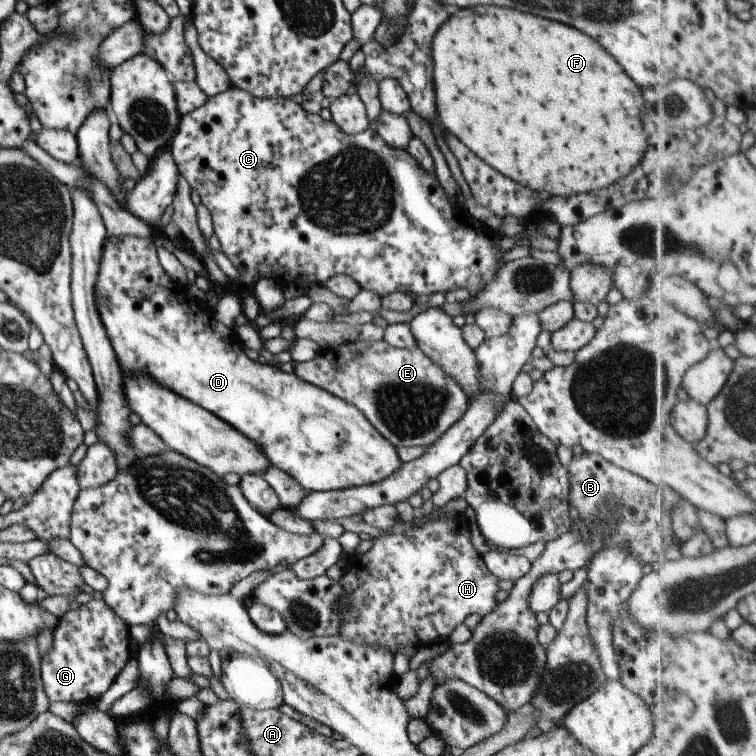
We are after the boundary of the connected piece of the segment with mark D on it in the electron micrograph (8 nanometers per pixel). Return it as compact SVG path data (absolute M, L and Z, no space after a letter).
M108 235L106 240L104 240L102 258L100 258L100 266L98 266L98 278L96 278L96 284L94 284L96 308L98 308L98 314L100 314L100 320L104 324L106 336L108 336L108 340L110 340L110 344L112 344L112 348L117 354L118 364L124 375L130 378L132 374L138 372L138 374L144 374L144 378L149 376L154 382L158 382L161 387L166 387L168 390L172 390L174 394L178 394L178 396L182 396L182 398L186 398L186 400L190 400L190 402L209 410L212 414L218 416L220 420L230 424L234 430L244 434L246 438L250 438L264 452L264 456L270 460L270 464L280 468L280 470L284 470L284 472L288 473L288 476L292 476L308 493L346 490L376 484L381 480L387 479L402 466L403 462L398 456L397 448L389 440L386 440L353 404L309 382L300 380L294 373L283 372L276 365L264 365L259 361L253 361L248 358L244 353L244 347L240 346L234 328L228 328L222 322L216 320L215 310L208 305L207 300L196 300L190 297L186 285L174 282L168 276L168 273L160 264L157 247L158 245L153 240L133 236Z

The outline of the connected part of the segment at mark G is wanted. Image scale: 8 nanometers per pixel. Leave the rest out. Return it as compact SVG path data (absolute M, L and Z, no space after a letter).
M98 598L92 599L81 605L76 610L68 610L62 618L58 619L58 624L53 632L52 646L44 654L41 660L41 677L46 696L51 702L77 702L90 703L97 701L110 686L116 677L123 671L126 663L132 657L130 642L131 632L122 618Z

